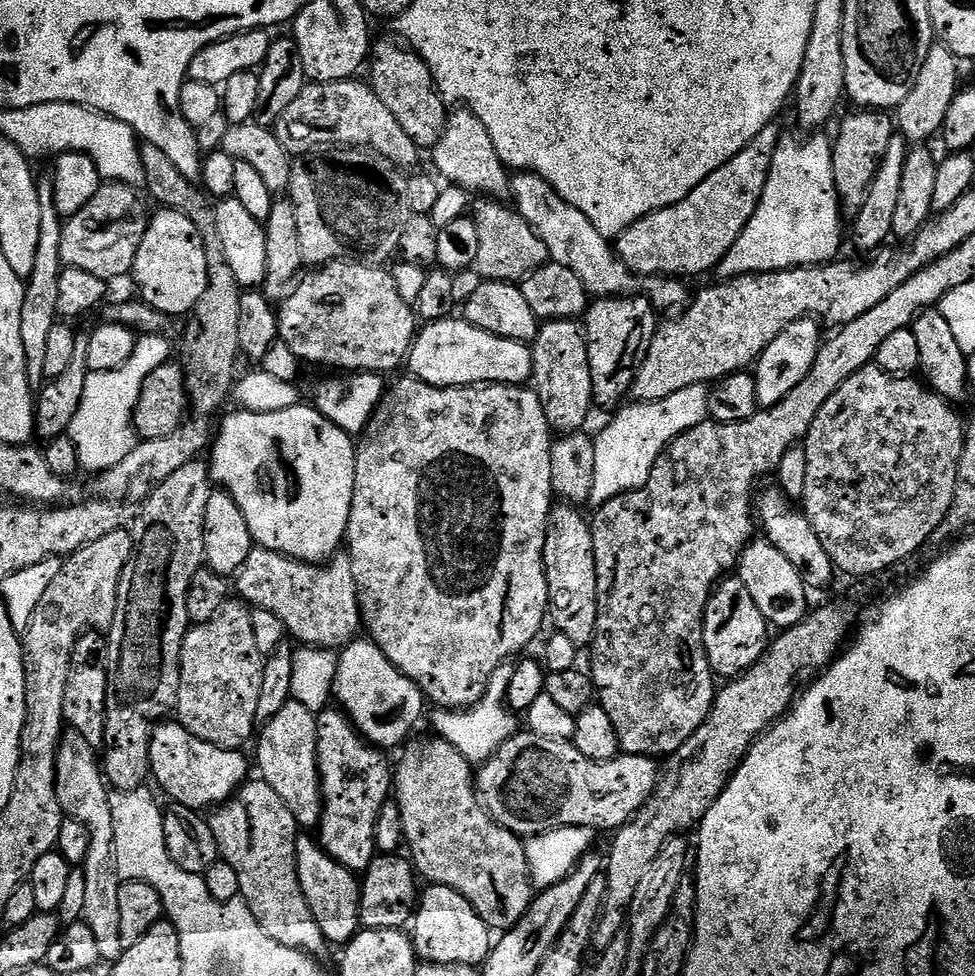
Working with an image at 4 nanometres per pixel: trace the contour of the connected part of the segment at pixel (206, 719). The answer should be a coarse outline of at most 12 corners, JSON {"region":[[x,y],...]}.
{"region":[[249,605],[189,627],[178,723],[219,748],[258,728],[266,657]]}

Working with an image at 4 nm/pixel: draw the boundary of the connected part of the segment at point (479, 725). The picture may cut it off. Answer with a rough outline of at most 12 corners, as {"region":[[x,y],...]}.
{"region":[[515,668],[494,670],[474,707],[429,713],[433,733],[473,766],[519,729],[507,705]]}

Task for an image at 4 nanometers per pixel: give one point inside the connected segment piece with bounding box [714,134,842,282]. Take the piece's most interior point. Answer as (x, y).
(797, 225)

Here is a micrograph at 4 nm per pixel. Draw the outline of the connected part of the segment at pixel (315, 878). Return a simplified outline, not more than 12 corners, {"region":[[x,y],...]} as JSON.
{"region":[[296,837],[302,894],[329,945],[360,927],[360,880]]}

